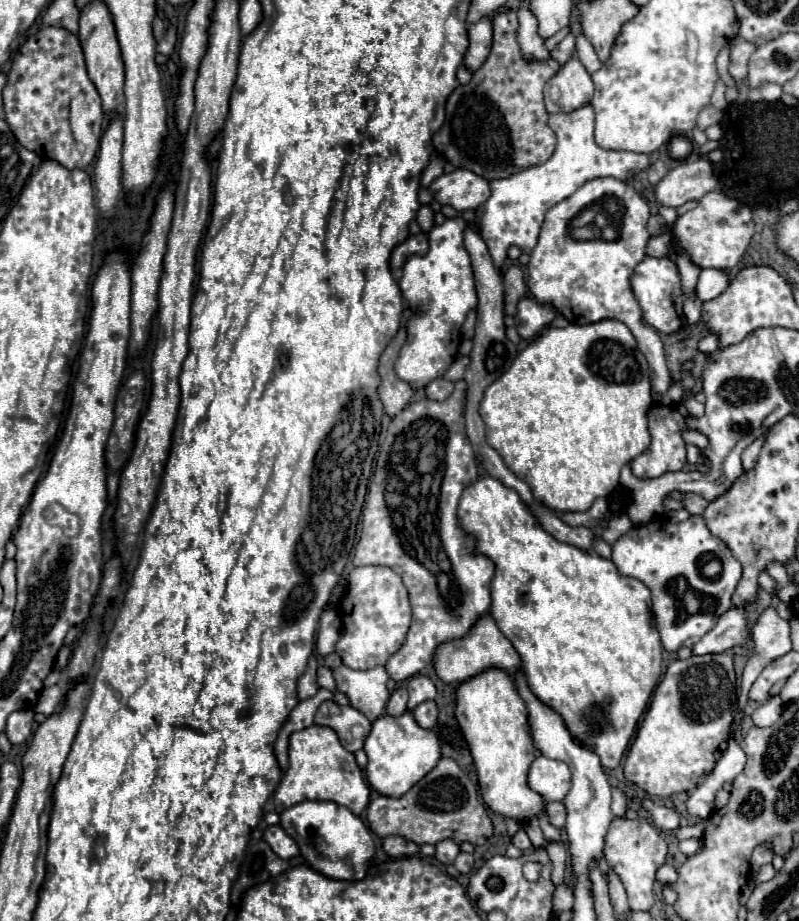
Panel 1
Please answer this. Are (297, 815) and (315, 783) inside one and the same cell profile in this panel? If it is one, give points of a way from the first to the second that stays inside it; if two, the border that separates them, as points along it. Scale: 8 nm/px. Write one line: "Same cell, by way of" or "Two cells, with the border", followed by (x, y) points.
Two cells, with the border (280, 814), (297, 803), (315, 800), (332, 801), (337, 803), (337, 805), (347, 807), (355, 815), (361, 816)

